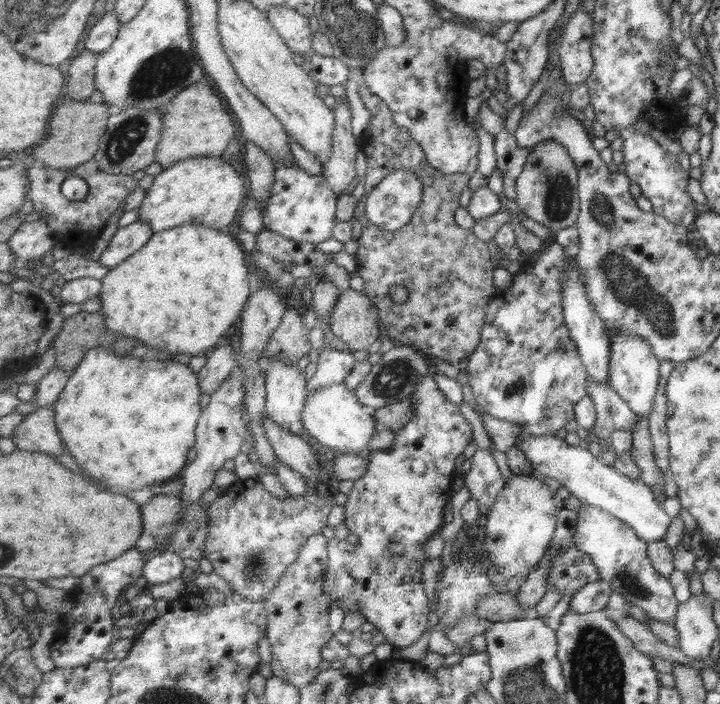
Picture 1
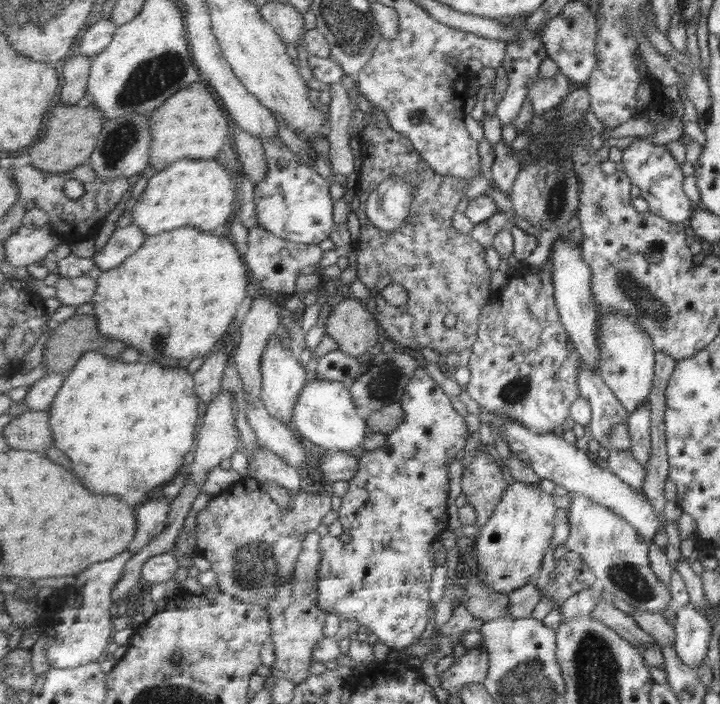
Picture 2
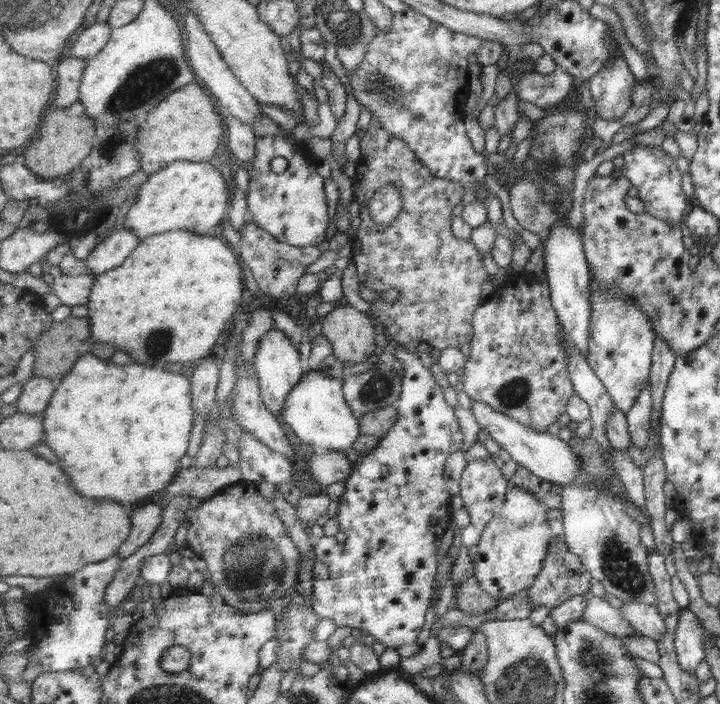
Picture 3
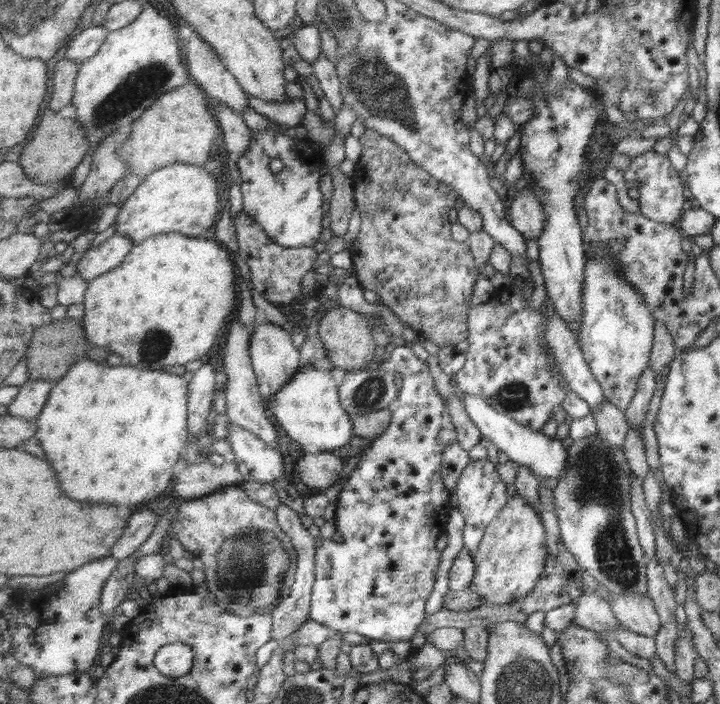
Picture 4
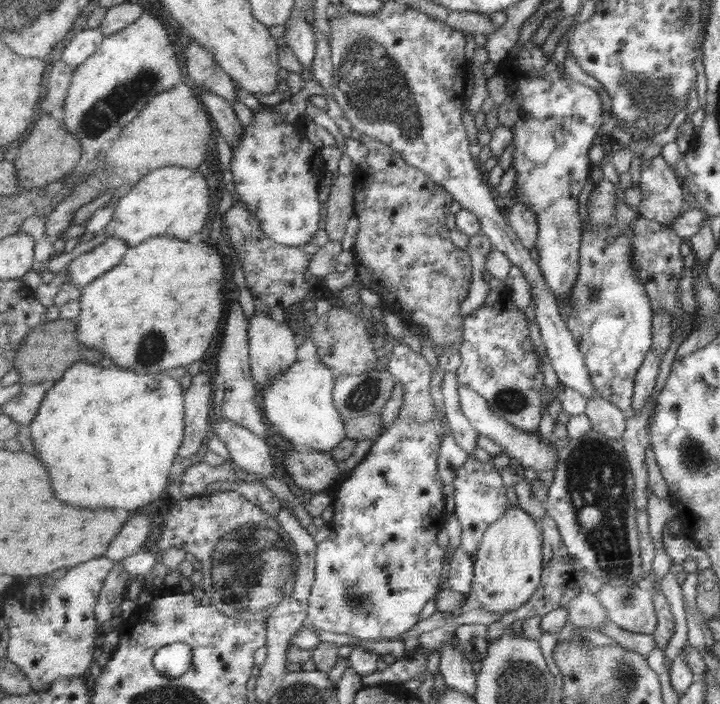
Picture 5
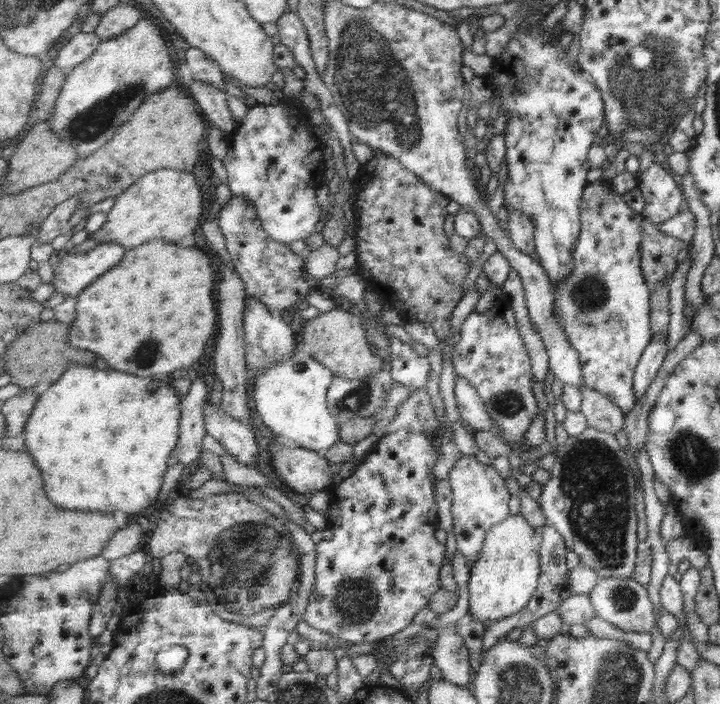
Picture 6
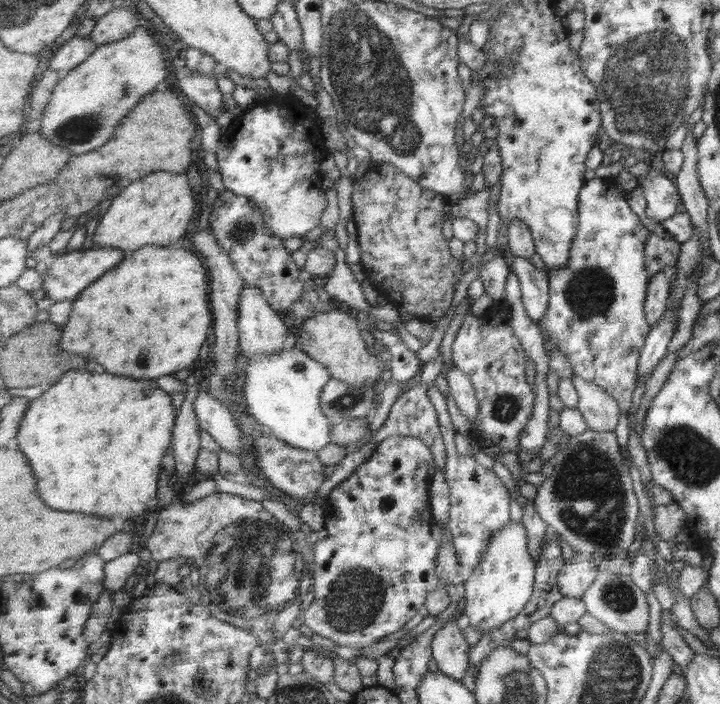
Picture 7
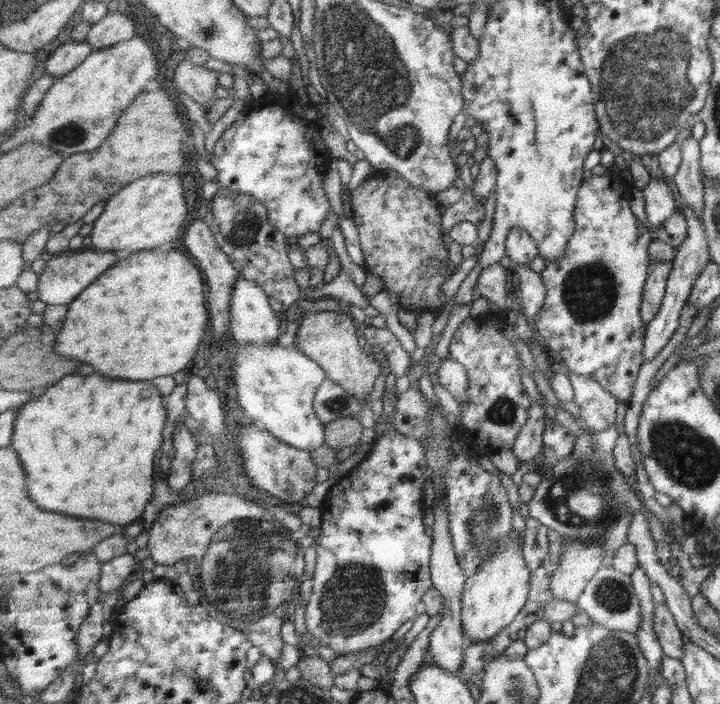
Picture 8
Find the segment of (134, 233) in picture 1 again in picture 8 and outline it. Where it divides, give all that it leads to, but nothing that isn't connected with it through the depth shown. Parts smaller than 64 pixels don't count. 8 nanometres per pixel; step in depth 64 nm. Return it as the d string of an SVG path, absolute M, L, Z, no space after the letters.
M103 249L92 252L77 252L70 256L54 256L50 258L39 276L38 298L47 305L69 305L104 273L117 264L119 258L113 251Z

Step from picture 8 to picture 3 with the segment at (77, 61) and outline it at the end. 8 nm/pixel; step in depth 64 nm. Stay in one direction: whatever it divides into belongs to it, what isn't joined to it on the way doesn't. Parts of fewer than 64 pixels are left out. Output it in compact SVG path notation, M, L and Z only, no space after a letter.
M107 21L96 22L74 39L69 55L86 60L96 57L111 40L113 29Z

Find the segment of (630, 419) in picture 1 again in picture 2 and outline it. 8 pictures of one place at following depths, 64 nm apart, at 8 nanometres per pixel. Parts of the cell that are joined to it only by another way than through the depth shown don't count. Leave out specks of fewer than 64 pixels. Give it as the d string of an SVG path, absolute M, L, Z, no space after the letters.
M584 365L580 366L578 372L578 388L581 392L580 398L585 398L587 400L591 411L591 420L589 420L586 436L593 440L597 440L600 448L607 451L607 458L599 461L599 465L611 470L611 472L617 475L621 481L633 487L633 489L642 489L644 470L639 467L639 464L636 464L633 461L628 450L614 450L608 443L611 426L621 424L621 422L626 424L626 419L630 412L619 403L619 400L617 400L617 398L609 391L609 388L605 386L603 380L601 380L599 376L592 374Z

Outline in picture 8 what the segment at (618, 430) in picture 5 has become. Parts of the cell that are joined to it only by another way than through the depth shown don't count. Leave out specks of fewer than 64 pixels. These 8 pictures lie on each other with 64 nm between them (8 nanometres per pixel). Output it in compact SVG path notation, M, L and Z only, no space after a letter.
M564 370L573 390L573 403L579 408L582 424L591 431L605 430L615 424L617 402L596 381Z

